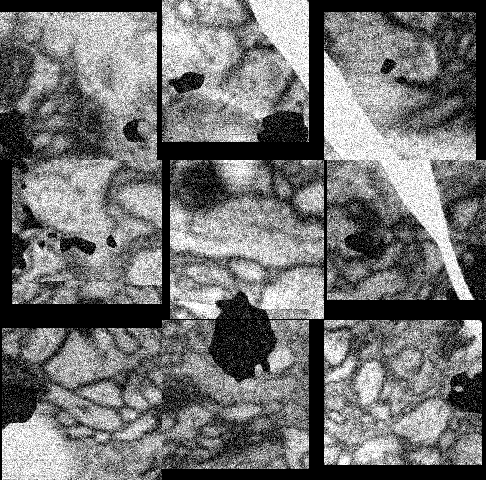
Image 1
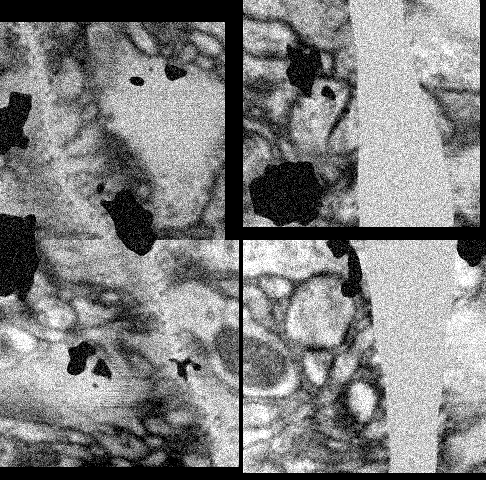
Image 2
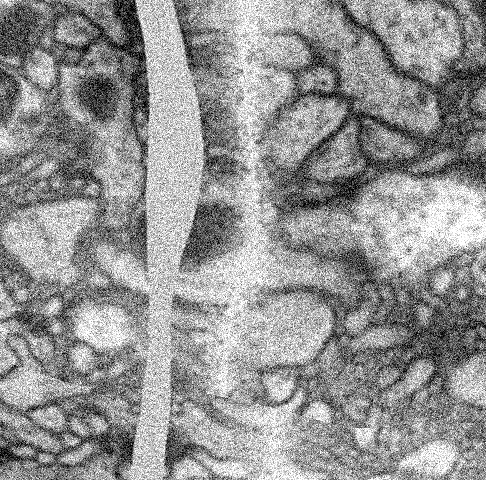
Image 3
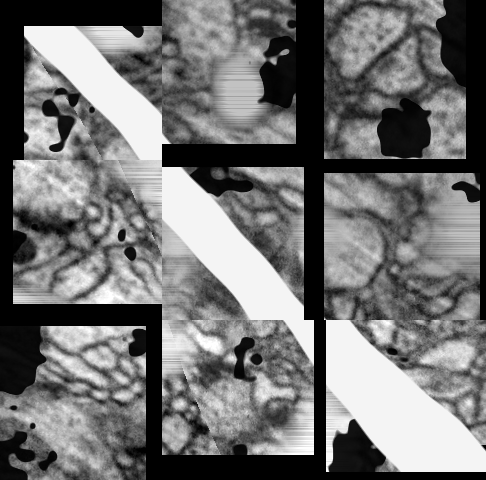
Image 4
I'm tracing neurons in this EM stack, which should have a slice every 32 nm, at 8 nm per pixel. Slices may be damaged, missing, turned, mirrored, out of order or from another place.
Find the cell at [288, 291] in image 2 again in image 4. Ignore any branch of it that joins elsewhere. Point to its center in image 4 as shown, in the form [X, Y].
[295, 200]

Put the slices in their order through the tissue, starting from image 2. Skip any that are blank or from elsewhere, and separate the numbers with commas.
2, 1, 3, 4

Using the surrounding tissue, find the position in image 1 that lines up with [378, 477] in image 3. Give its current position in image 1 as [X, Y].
[380, 437]

